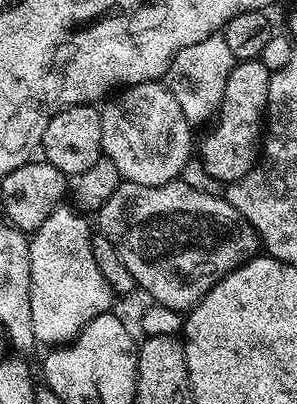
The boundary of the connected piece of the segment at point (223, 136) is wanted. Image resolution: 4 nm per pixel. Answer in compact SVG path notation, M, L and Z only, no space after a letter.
M260 59L255 60L242 60L240 62L234 63L233 69L231 70L231 74L227 78L227 86L223 90L223 98L221 99L221 107L217 109L215 113L215 119L212 121L213 129L210 130L209 133L206 134L205 137L200 137L199 140L199 156L201 152L201 164L205 167L205 172L210 176L213 180L225 180L224 182L232 182L234 180L241 180L247 173L253 169L254 164L257 163L259 159L259 149L263 144L263 125L267 120L267 109L269 107L269 103L267 102L267 94L269 93L269 77L271 75L271 68L268 68L267 65L261 64Z

